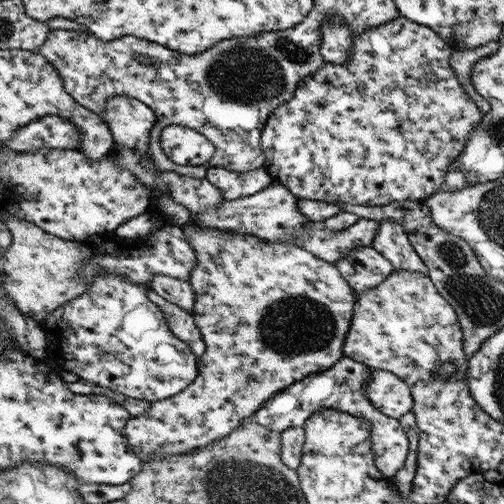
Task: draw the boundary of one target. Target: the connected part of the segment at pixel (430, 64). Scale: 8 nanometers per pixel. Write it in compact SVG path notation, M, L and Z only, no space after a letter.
M403 16L354 34L354 48L349 59L342 64L325 62L323 67L310 75L308 80L304 80L304 84L300 84L300 88L296 88L296 96L281 105L272 114L272 120L268 120L262 132L263 153L266 154L267 160L264 166L265 171L270 174L274 182L291 189L291 192L300 199L330 203L338 201L364 206L382 206L401 200L425 200L438 191L441 184L445 182L445 176L452 164L464 152L469 135L473 130L478 129L480 121L483 120L483 113L457 80L456 73L450 64L452 53L451 45L438 32L428 28L428 25L418 24Z

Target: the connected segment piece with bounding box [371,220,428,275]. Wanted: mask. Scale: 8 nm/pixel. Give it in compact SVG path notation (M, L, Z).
M384 220L379 224L378 234L371 247L383 253L394 265L396 271L404 269L426 275L427 266L411 244L408 232L400 224L390 222L390 220Z

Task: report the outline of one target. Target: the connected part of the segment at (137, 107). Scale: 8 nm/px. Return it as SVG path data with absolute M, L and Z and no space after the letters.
M112 97L104 105L103 120L111 127L115 144L138 150L141 164L153 175L160 175L164 170L157 170L148 157L151 128L156 124L156 113L146 104L128 97Z

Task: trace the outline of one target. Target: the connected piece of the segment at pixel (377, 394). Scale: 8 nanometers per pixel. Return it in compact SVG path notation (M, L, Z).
M384 369L369 372L365 393L372 406L390 418L402 418L411 412L415 404L410 385Z

